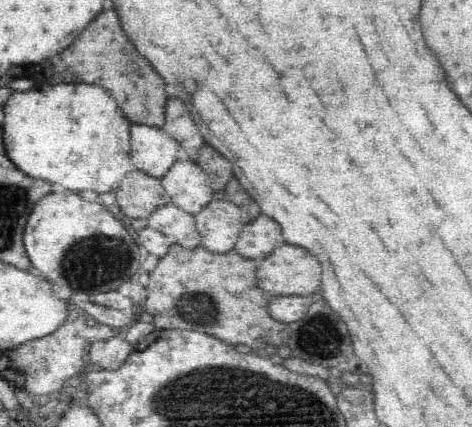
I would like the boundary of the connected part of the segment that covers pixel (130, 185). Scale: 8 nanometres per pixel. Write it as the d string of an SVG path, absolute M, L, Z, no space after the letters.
M135 168L113 191L121 210L129 218L148 218L171 200L160 179Z

